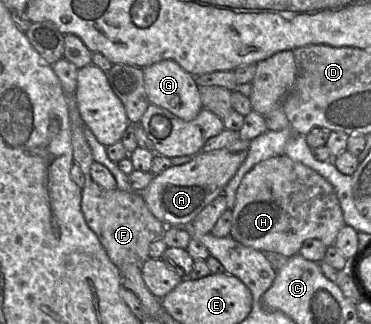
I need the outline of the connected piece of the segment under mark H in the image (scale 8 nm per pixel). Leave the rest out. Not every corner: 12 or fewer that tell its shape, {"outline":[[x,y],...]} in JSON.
{"outline":[[281,155],[236,192],[229,236],[290,258],[345,225],[331,183]]}

